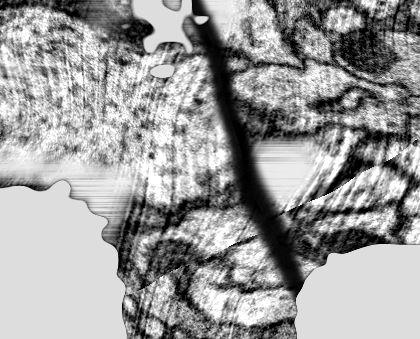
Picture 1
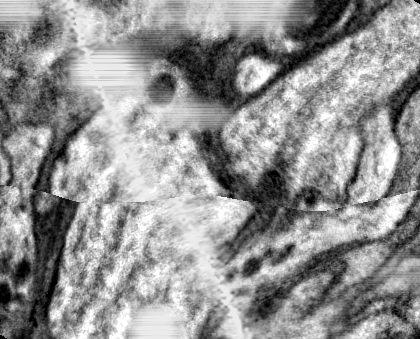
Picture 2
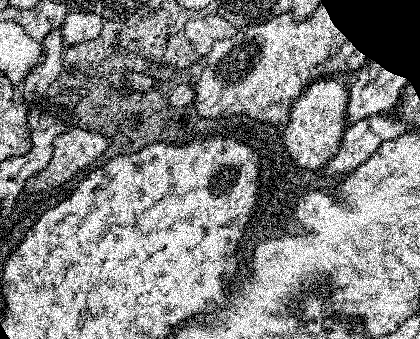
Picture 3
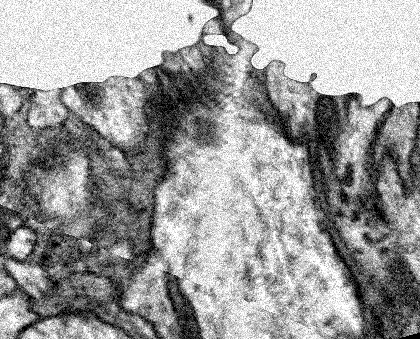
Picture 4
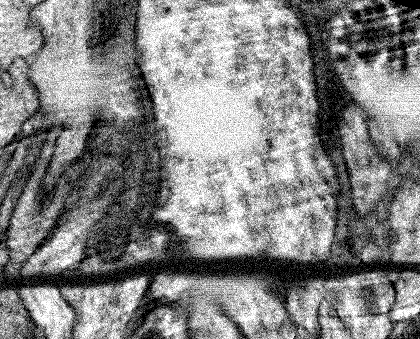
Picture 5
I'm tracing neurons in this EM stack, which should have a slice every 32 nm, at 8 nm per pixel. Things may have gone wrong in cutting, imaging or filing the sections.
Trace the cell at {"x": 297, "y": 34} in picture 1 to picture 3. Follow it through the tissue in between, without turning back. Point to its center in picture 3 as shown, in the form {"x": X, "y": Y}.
{"x": 202, "y": 33}

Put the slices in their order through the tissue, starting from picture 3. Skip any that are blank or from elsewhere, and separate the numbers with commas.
3, 2, 4, 5, 1

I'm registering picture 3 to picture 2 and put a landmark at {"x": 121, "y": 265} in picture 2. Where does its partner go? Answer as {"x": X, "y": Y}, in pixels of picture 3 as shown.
{"x": 86, "y": 273}

